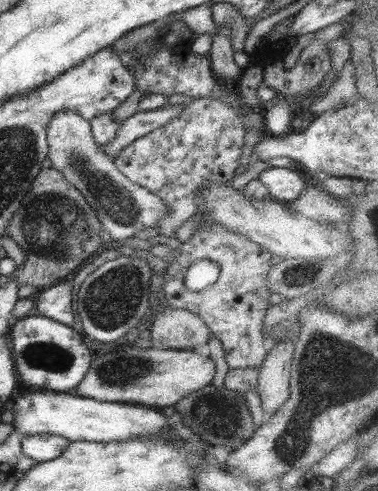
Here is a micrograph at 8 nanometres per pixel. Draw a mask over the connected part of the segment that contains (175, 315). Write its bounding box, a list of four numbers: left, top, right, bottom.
[151,308,209,350]

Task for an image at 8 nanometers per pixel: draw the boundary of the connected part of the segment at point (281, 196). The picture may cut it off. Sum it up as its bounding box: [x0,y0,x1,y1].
[257,167,305,203]

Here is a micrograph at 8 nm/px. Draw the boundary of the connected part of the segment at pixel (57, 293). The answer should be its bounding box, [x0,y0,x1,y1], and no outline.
[32,279,72,327]

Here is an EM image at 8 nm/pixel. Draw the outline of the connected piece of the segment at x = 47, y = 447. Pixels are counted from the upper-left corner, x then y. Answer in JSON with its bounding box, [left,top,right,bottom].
[20,434,70,463]

